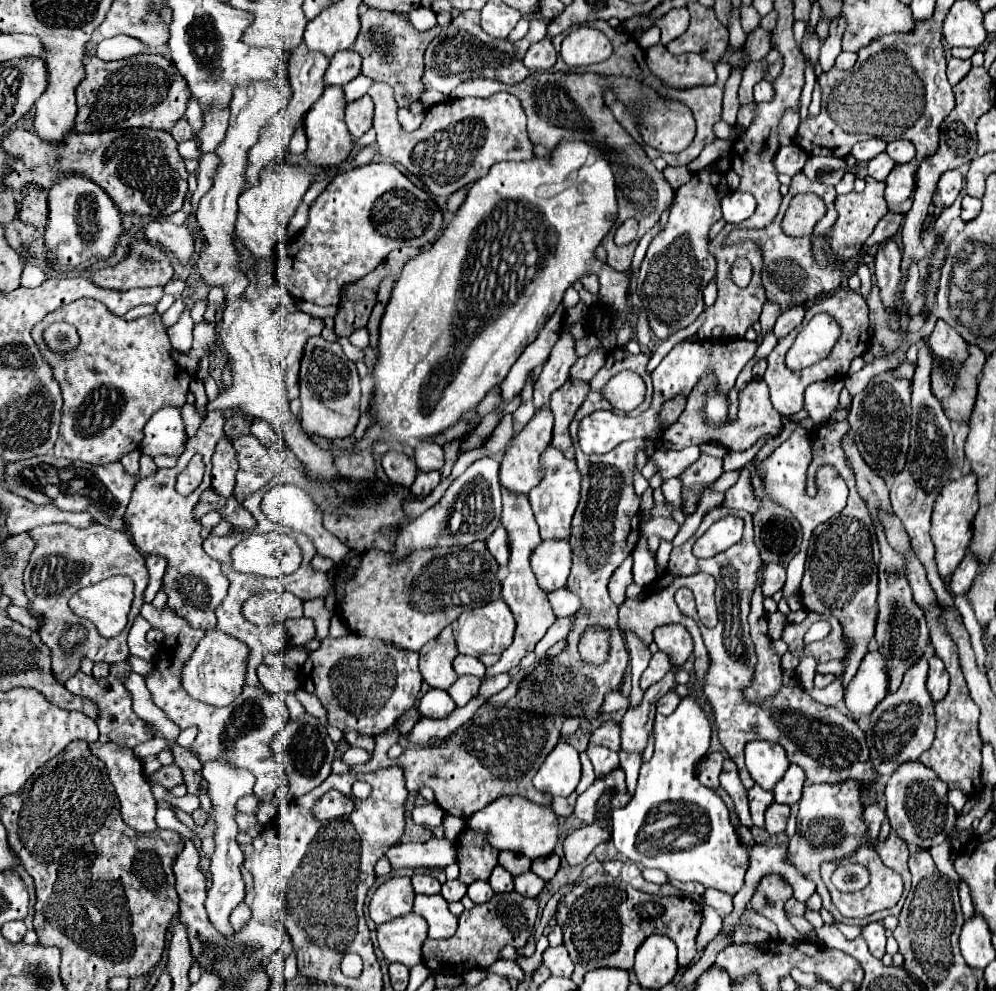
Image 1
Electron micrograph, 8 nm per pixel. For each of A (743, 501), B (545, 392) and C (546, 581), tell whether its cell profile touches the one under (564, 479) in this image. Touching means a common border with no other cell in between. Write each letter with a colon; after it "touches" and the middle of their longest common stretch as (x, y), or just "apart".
A: apart
B: apart
C: touches (555, 537)

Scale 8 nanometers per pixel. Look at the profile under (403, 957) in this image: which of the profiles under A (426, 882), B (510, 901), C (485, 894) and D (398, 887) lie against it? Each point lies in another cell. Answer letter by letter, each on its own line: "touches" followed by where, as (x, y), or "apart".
A: apart
B: touches (421, 948)
C: apart
D: touches (395, 918)

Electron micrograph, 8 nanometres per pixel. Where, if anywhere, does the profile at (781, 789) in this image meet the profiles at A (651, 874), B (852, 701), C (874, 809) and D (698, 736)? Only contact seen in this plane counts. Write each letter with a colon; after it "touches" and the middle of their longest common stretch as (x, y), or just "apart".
A: apart
B: apart
C: apart
D: apart

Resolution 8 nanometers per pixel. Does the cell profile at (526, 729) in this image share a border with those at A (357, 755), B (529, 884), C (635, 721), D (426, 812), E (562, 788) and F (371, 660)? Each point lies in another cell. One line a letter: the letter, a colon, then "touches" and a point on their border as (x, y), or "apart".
A: touches (365, 762)
B: apart
C: apart
D: touches (439, 806)
E: touches (538, 769)
F: touches (385, 730)

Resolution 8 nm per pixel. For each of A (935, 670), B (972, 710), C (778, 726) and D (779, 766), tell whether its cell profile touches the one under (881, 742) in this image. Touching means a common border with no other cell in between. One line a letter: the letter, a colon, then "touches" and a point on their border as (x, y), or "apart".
A: touches (926, 681)
B: touches (933, 734)
C: touches (869, 756)
D: apart

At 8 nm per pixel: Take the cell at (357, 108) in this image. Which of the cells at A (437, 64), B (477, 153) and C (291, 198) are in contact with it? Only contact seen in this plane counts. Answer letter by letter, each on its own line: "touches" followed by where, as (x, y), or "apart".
A: apart
B: touches (373, 108)
C: apart

